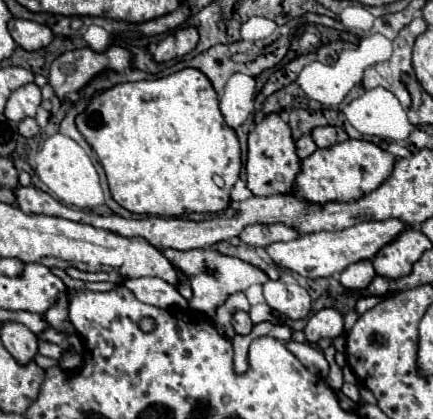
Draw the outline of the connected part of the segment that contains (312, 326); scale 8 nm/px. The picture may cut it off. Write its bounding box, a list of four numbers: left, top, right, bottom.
[303,308,343,344]

